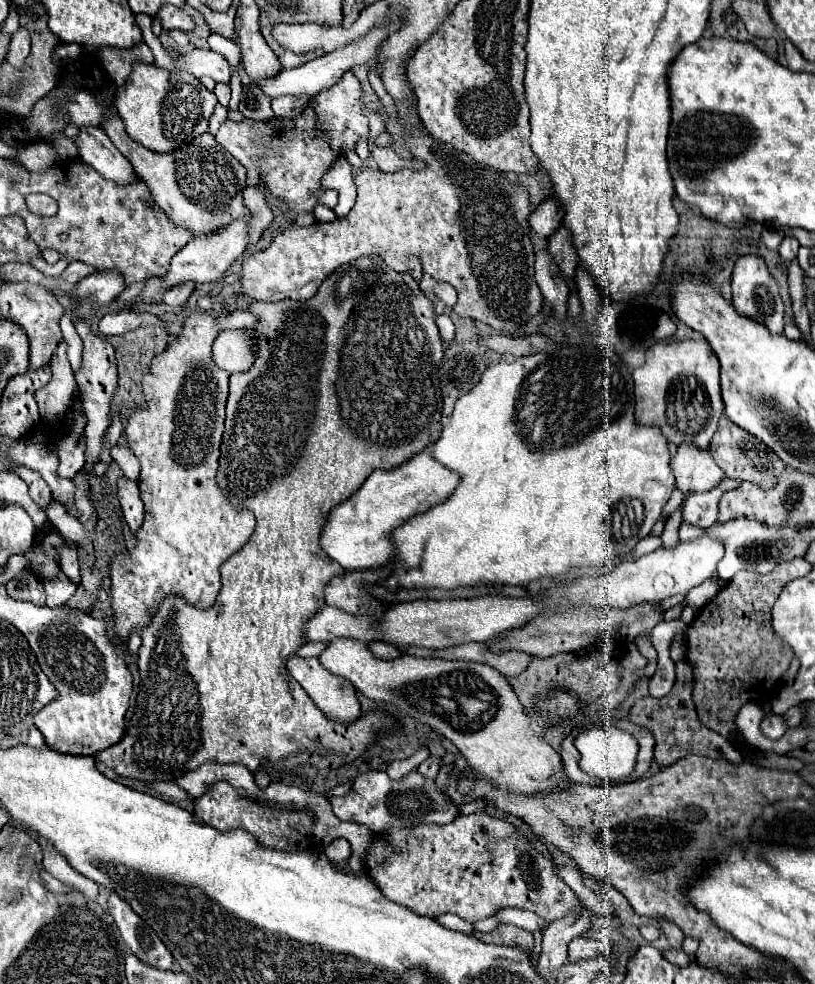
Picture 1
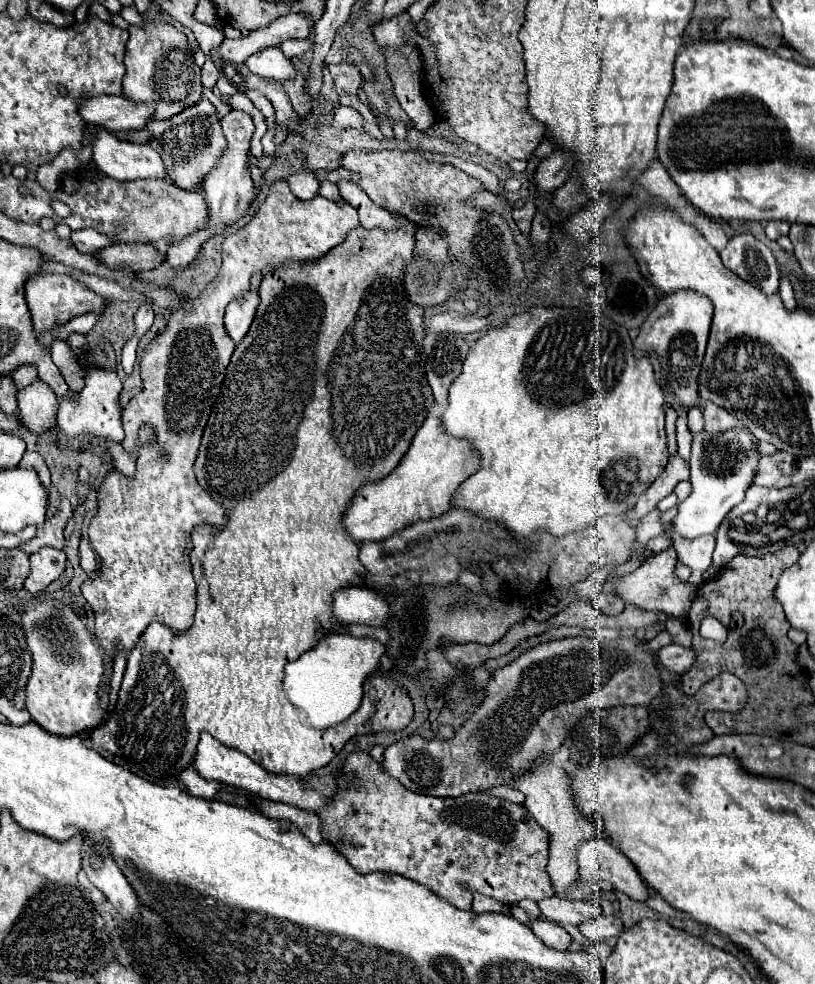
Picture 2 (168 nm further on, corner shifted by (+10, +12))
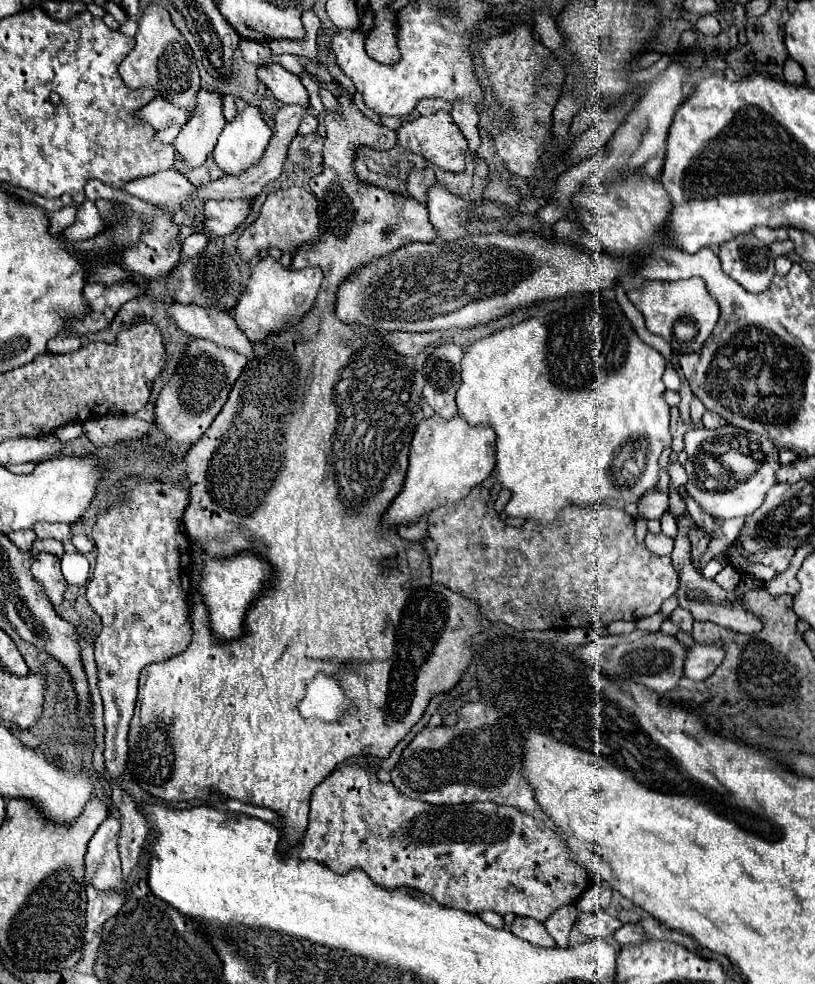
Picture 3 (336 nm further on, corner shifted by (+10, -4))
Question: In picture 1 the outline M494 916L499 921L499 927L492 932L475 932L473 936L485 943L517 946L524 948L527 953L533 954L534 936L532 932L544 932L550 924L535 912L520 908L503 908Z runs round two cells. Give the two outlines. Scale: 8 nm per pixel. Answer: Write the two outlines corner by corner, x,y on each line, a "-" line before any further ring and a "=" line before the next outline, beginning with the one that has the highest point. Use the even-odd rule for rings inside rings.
503,908
496,912
494,916
498,919
499,924
511,924
529,932
541,930
544,932
550,924
548,924
543,917
538,916
535,912
520,908
=
511,924
499,925
499,927
492,932
482,933
476,931
473,933
473,936
485,943
517,946
524,948
525,951
530,954
533,954
534,951
534,936
532,932

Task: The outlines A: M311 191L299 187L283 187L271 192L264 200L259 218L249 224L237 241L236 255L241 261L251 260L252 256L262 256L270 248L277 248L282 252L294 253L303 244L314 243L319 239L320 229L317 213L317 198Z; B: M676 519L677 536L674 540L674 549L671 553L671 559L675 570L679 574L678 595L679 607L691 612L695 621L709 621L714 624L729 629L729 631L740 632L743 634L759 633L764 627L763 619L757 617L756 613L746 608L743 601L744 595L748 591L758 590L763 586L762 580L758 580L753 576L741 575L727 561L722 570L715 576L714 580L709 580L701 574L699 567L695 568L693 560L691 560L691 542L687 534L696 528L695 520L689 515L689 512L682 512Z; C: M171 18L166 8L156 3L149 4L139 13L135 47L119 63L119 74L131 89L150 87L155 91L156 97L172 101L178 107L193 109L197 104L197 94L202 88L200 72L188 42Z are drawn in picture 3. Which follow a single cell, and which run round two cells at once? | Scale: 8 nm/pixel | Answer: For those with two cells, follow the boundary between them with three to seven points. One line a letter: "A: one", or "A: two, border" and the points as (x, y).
A: one
B: two, border (742, 575), (732, 589), (723, 588), (714, 581)
C: one

